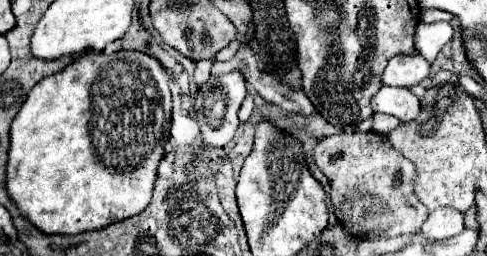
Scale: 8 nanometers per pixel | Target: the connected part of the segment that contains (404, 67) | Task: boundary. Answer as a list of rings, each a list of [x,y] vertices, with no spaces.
[[[395,55],[383,71],[383,85],[411,87],[427,79],[429,71],[431,63],[421,55]]]

